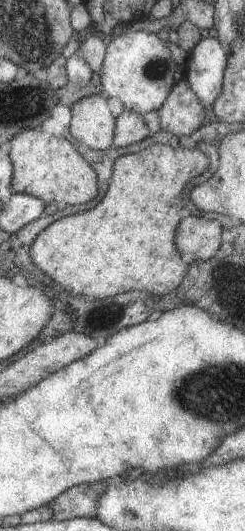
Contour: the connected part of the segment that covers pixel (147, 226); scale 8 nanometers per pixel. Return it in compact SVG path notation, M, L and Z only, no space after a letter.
M162 144L120 157L116 161L106 199L92 211L58 219L44 229L32 243L32 261L74 297L106 299L130 291L146 291L158 296L172 293L190 276L189 265L182 259L183 254L192 253L196 258L208 261L222 247L222 225L218 221L200 215L188 215L184 221L180 217L186 183L205 173L208 167L210 159L202 151Z

